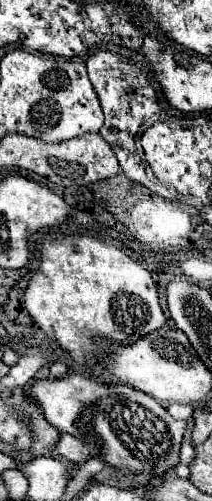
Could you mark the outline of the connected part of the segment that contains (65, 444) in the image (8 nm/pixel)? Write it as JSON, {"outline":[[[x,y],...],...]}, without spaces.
{"outline":[[[66,433],[60,435],[60,439],[56,443],[56,453],[62,459],[72,461],[72,463],[78,463],[78,465],[84,463],[84,461],[88,461],[90,455],[92,455],[90,449],[82,441],[78,441],[74,435],[66,435]]]}

